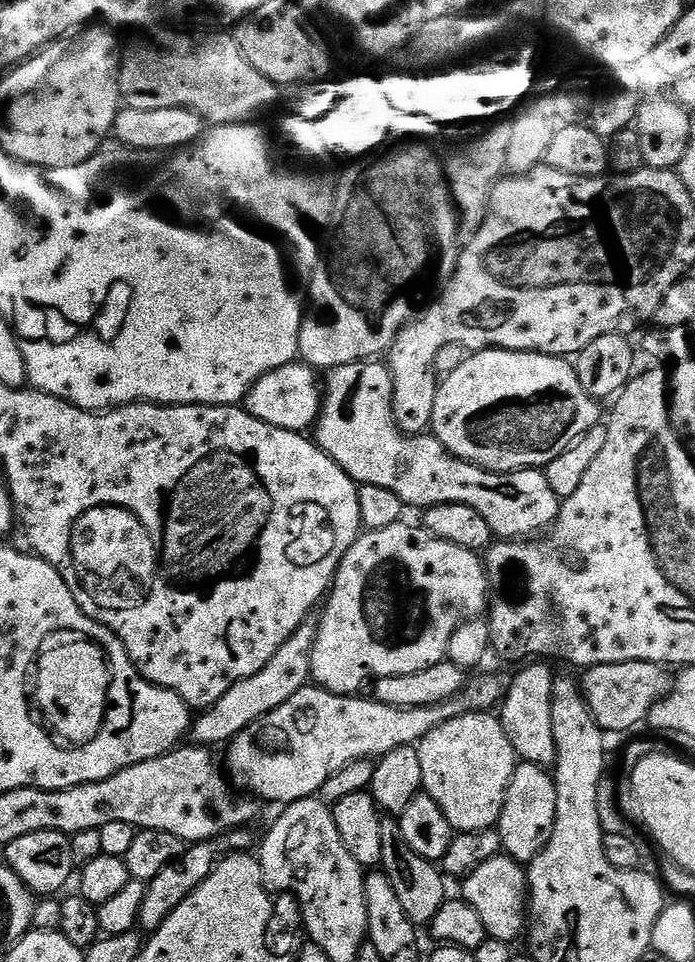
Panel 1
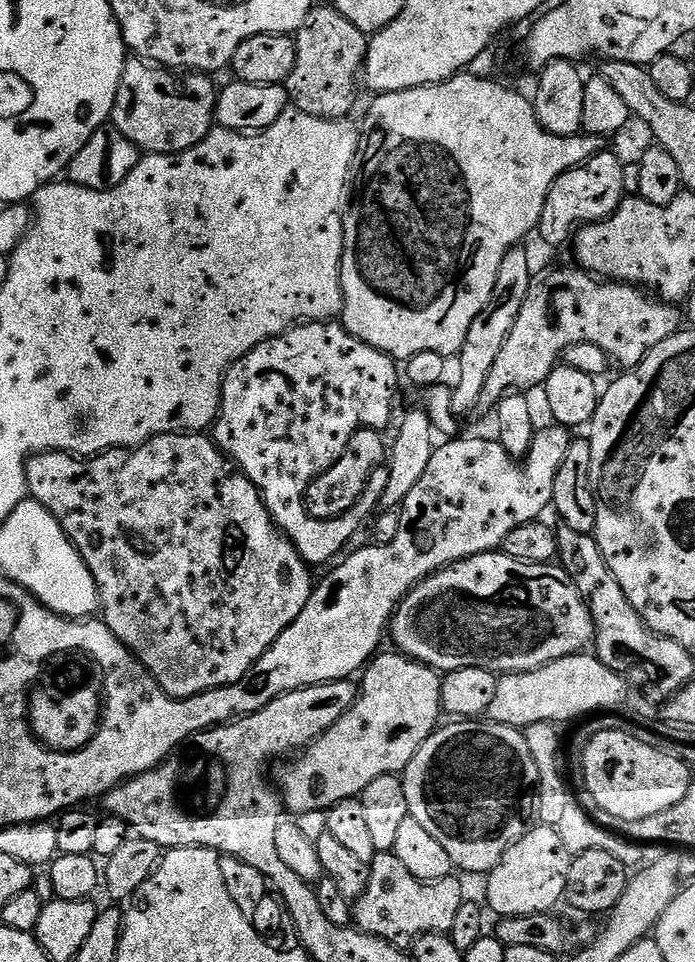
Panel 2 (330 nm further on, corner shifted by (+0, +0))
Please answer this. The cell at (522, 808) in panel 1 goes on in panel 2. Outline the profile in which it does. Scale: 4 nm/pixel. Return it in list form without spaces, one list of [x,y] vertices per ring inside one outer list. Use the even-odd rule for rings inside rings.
[[[534,826],[521,840],[514,842],[514,846],[502,854],[502,862],[498,862],[498,866],[487,873],[487,907],[491,911],[493,908],[500,918],[551,913],[552,907],[565,899],[566,878],[570,878],[573,855],[566,850],[556,827]]]

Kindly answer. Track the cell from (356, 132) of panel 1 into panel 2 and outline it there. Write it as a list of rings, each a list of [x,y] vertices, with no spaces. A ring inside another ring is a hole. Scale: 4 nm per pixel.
[[[314,6],[306,14],[306,22],[294,33],[294,39],[296,61],[286,81],[289,105],[323,120],[351,117],[356,104],[356,83],[361,83],[364,59],[368,57],[369,37],[354,22],[342,18],[335,6]]]

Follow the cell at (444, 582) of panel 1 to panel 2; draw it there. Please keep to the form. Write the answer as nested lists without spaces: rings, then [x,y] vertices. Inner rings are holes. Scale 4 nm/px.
[[[503,550],[494,552],[483,552],[477,556],[471,556],[465,560],[459,560],[457,564],[451,564],[445,568],[440,568],[428,576],[422,582],[418,582],[409,590],[407,596],[401,600],[400,605],[396,607],[396,612],[390,621],[390,640],[394,643],[395,651],[404,653],[405,656],[416,660],[419,664],[426,664],[430,668],[436,669],[443,674],[462,670],[463,668],[485,668],[497,674],[507,674],[509,672],[529,672],[535,668],[546,666],[558,658],[575,656],[583,653],[584,648],[593,643],[595,628],[592,622],[592,616],[588,613],[588,608],[584,605],[583,598],[578,594],[578,590],[572,585],[572,580],[565,574],[564,569],[551,564],[527,564],[518,562],[518,558],[510,558]]]

